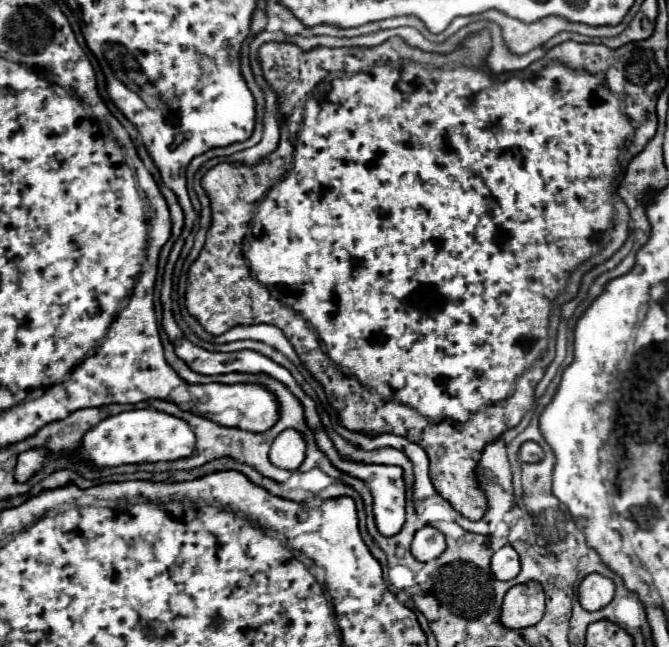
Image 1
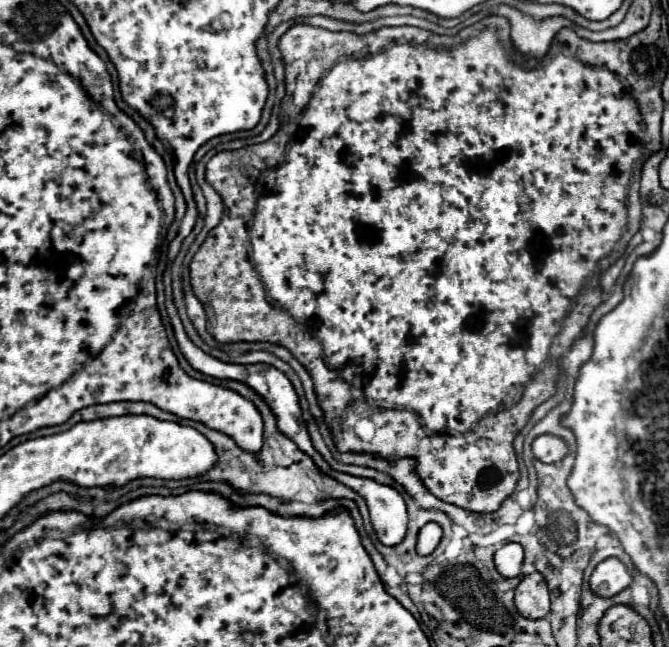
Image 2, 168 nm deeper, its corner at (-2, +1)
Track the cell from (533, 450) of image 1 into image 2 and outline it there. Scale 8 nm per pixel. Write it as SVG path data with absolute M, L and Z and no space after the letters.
M544 434L544 436L538 436L538 438L532 442L532 452L534 452L534 456L536 456L538 460L552 464L552 462L562 460L562 458L566 456L568 448L566 448L566 444L564 444L560 438L550 436L550 434Z

